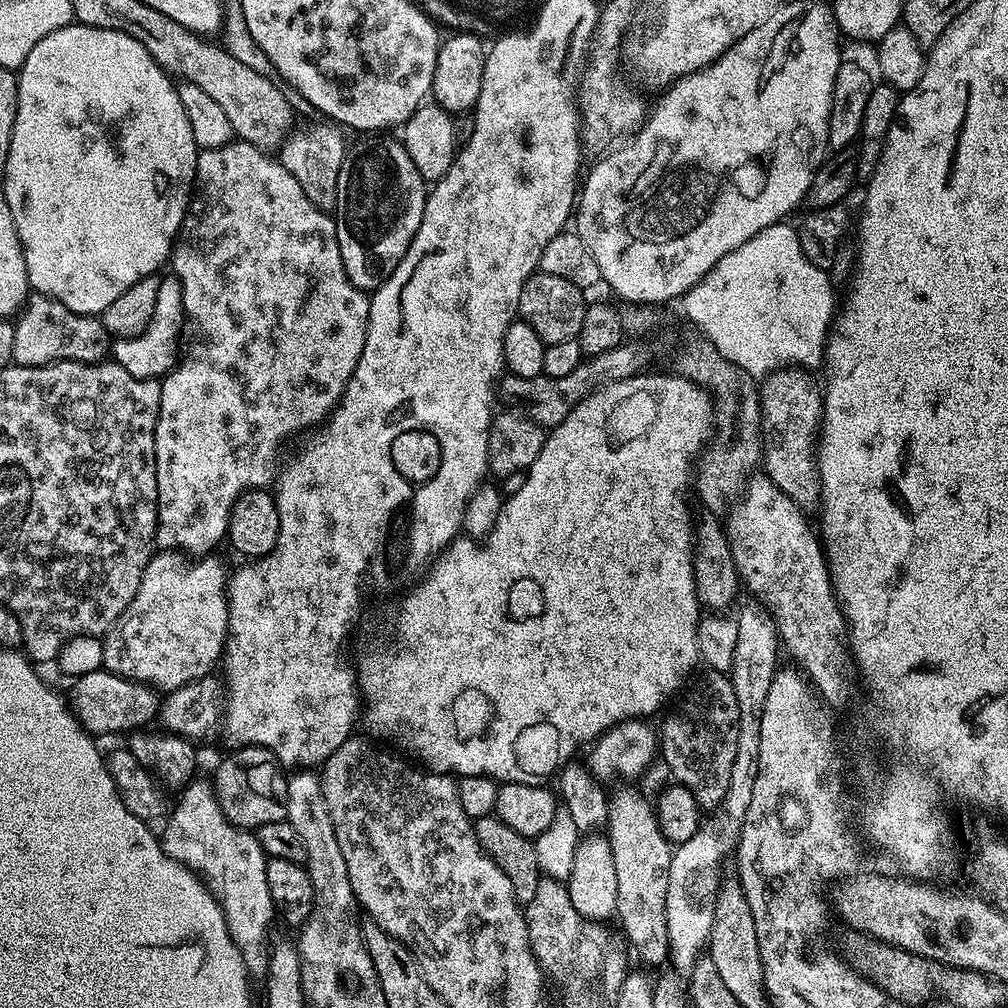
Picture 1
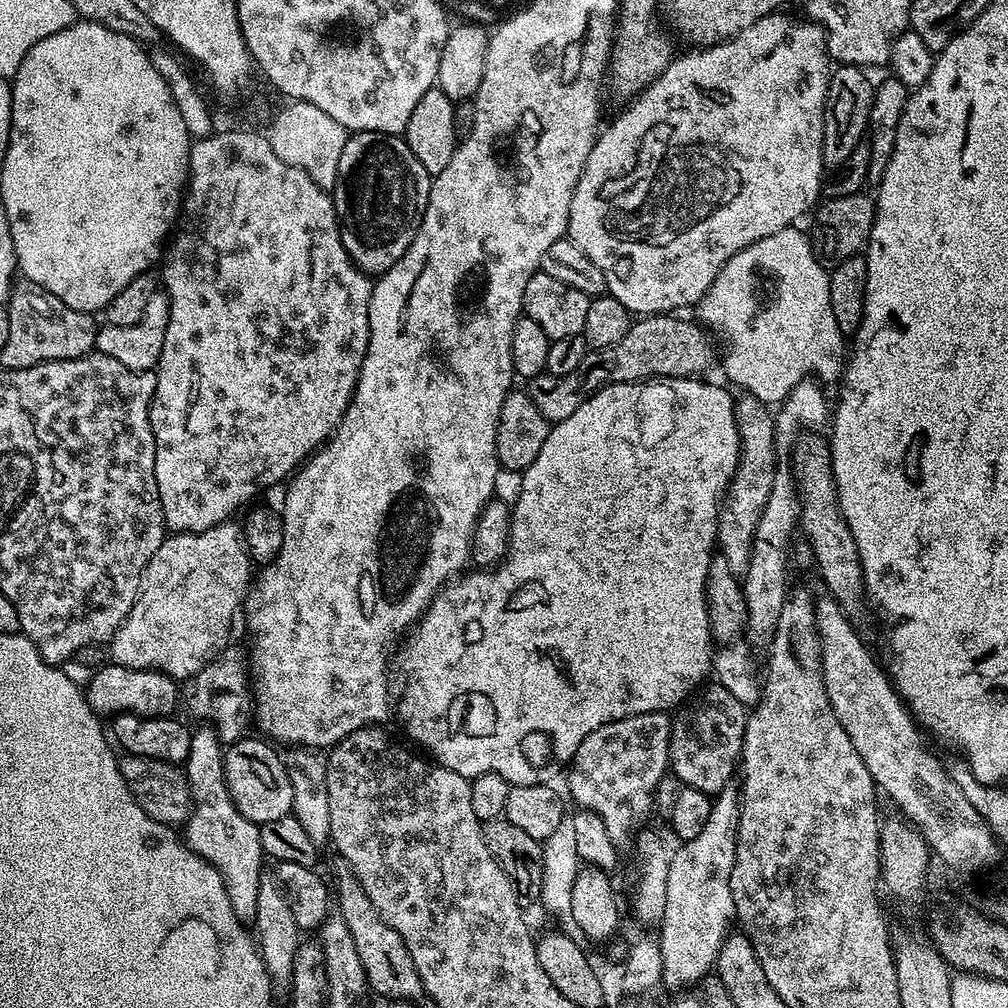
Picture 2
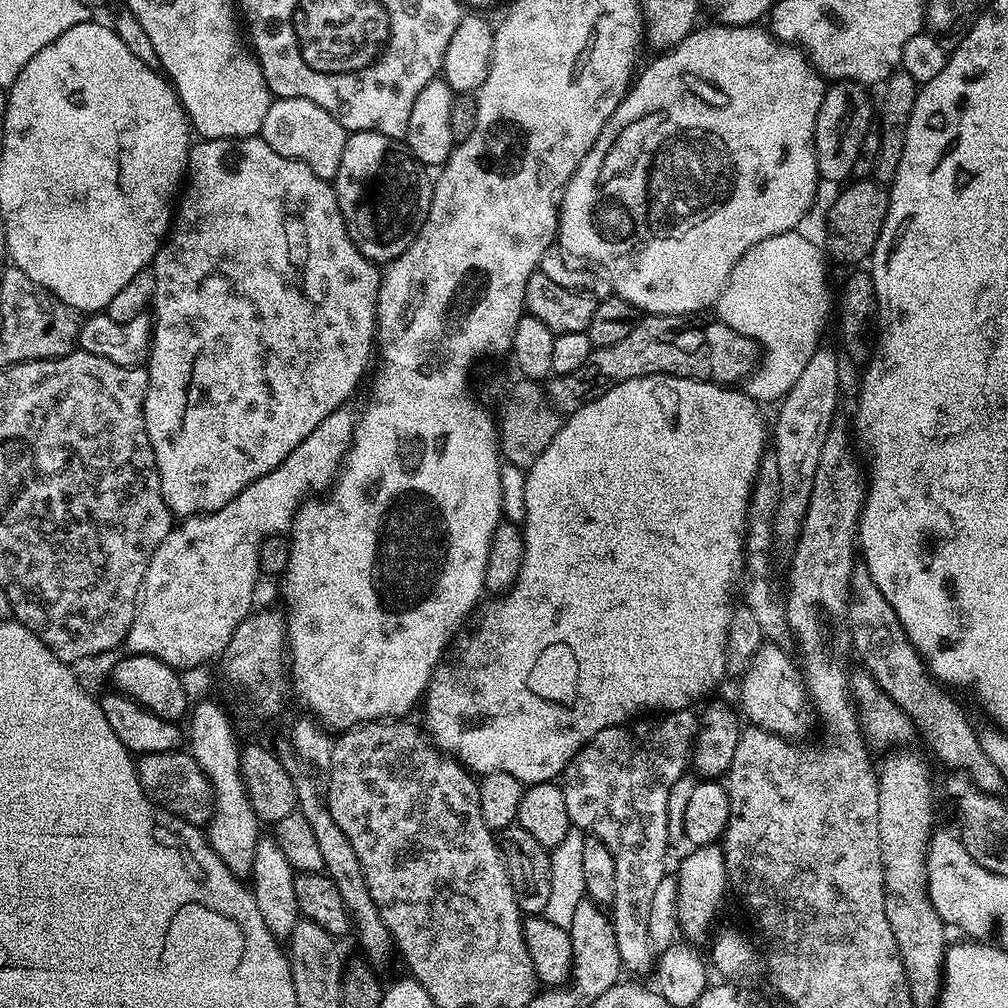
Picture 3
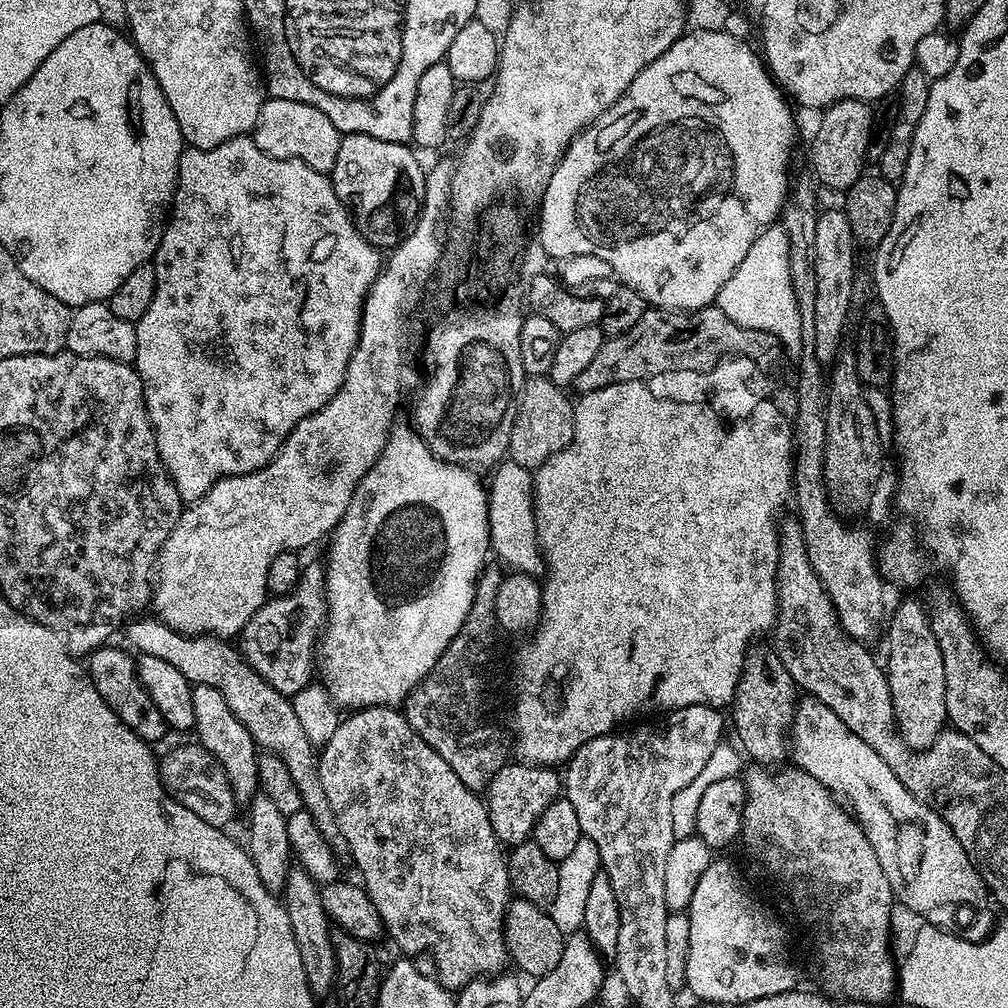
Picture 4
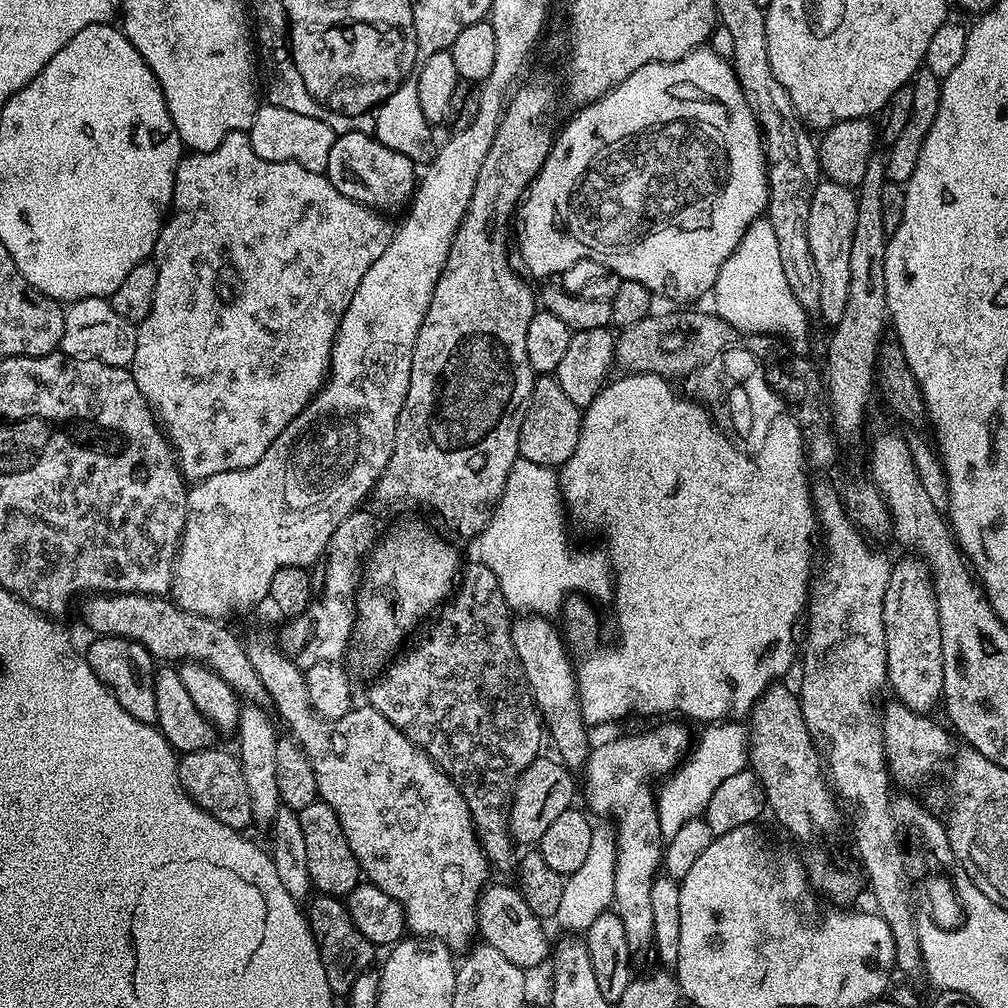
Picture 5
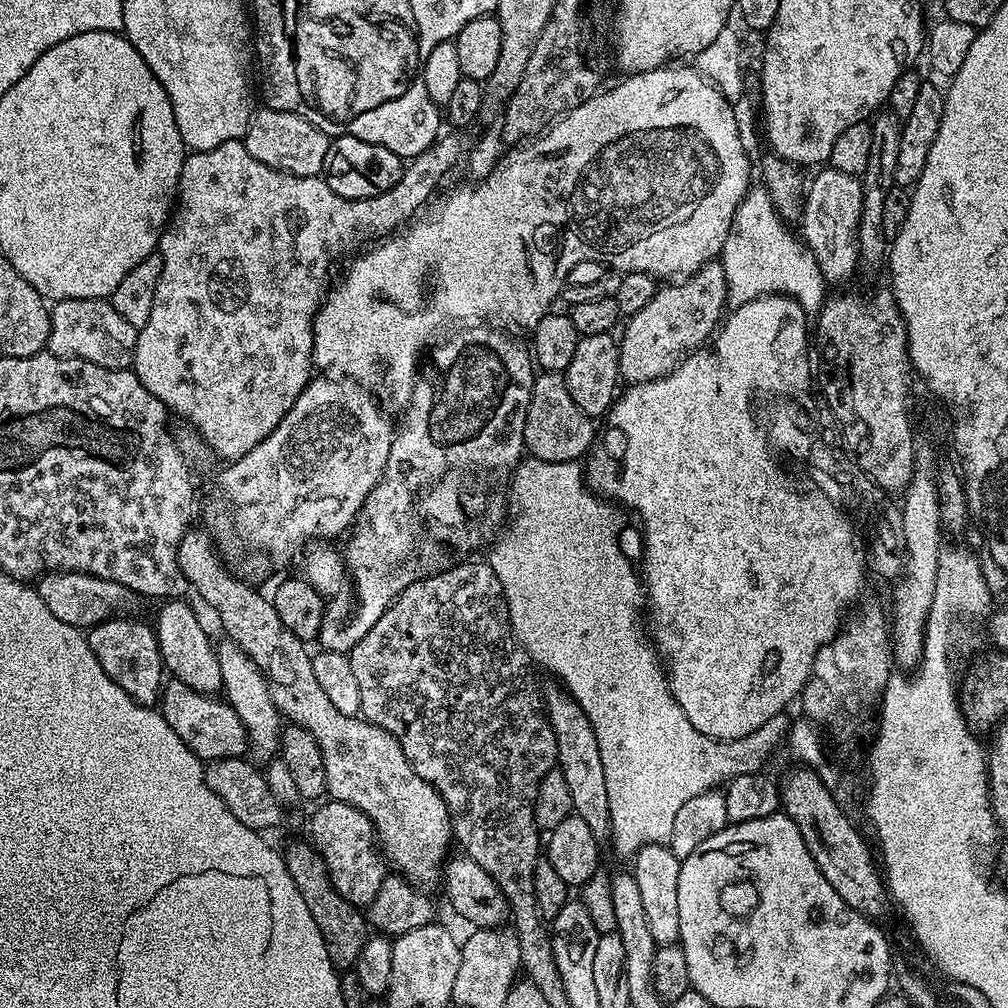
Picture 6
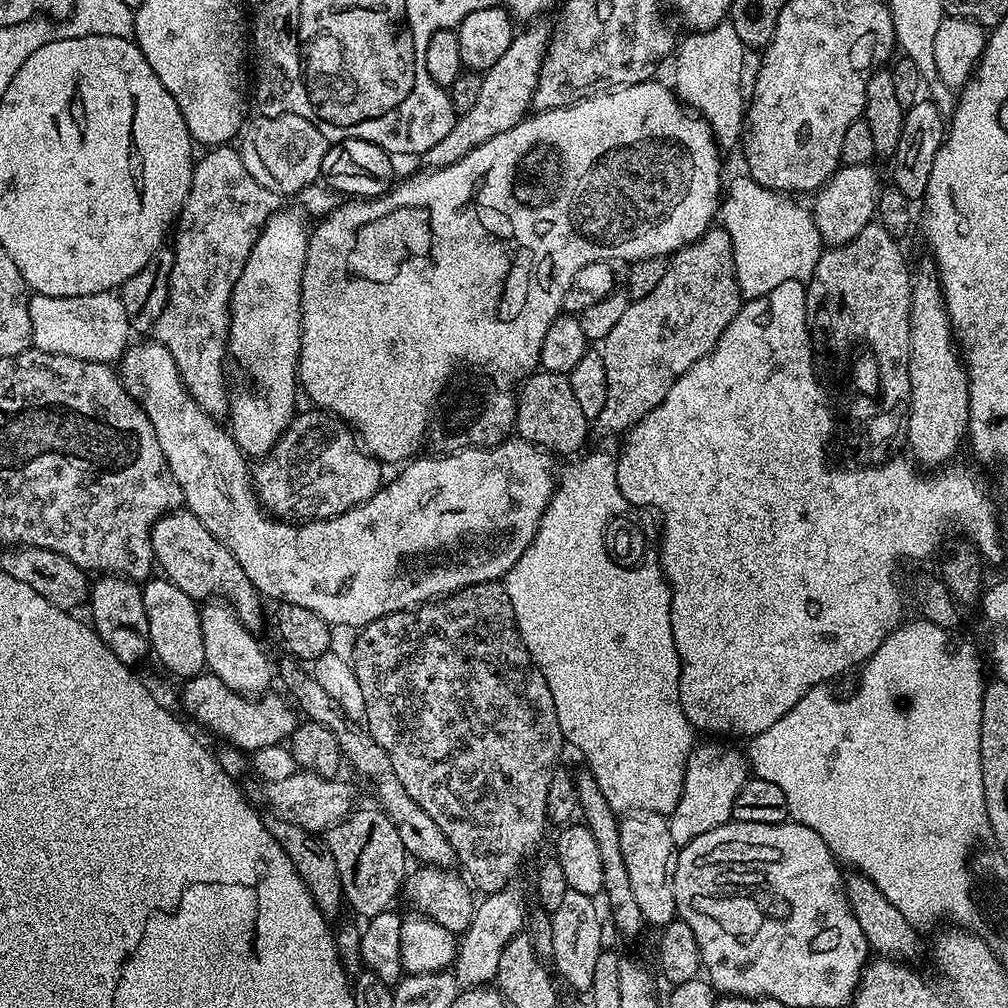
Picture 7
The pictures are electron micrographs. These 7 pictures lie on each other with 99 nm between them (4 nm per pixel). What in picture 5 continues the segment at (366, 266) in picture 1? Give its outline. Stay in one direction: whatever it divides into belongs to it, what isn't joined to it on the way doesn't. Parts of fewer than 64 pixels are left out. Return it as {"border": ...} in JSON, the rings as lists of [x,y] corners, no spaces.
{"border":[[[341,132],[336,137],[334,146],[330,146],[328,171],[330,183],[346,198],[356,200],[367,208],[388,210],[407,205],[412,199],[418,183],[418,168],[406,154],[398,154],[398,150],[390,150],[373,136],[361,132]]]}

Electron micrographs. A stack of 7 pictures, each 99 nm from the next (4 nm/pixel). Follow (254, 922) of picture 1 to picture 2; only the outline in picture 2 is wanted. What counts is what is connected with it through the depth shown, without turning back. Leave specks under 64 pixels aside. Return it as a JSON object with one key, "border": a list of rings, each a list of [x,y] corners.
{"border":[[[200,726],[192,733],[186,761],[188,785],[192,791],[192,812],[182,828],[182,839],[194,854],[216,867],[226,886],[229,909],[237,920],[252,922],[258,910],[258,886],[266,857],[260,841],[260,825],[242,818],[230,798],[224,777],[224,748],[215,727]]]}

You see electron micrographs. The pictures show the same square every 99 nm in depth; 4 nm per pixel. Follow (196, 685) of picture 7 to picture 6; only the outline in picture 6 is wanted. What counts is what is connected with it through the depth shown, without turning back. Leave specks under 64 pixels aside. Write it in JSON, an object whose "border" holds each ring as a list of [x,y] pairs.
{"border":[[[169,679],[163,685],[162,695],[158,701],[158,711],[164,715],[166,722],[170,722],[170,730],[174,730],[174,734],[178,734],[178,738],[182,738],[182,742],[186,742],[188,749],[200,760],[211,762],[241,758],[249,751],[248,732],[242,726],[242,718],[234,714],[232,705],[223,698],[217,698],[215,695],[205,694],[198,690],[190,690],[186,682]]]}

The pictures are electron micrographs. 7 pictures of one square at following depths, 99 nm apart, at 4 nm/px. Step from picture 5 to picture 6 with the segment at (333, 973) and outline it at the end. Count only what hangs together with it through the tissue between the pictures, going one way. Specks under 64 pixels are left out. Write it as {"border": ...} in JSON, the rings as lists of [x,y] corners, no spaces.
{"border":[[[307,839],[294,841],[288,849],[283,849],[282,855],[286,870],[290,870],[290,878],[294,878],[294,886],[298,886],[302,894],[302,902],[306,902],[314,922],[318,922],[318,934],[322,934],[322,942],[326,942],[326,954],[330,954],[330,962],[337,970],[351,969],[370,935],[365,913],[346,902],[346,898],[334,890],[326,864]]]}

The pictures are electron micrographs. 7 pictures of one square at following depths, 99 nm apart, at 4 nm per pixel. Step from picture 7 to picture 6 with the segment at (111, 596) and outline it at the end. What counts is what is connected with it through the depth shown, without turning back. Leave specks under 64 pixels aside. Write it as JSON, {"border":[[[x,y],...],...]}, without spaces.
{"border":[[[118,615],[87,629],[88,645],[90,650],[94,650],[94,658],[98,658],[105,674],[118,682],[118,686],[122,686],[122,690],[126,690],[126,694],[130,694],[136,704],[152,706],[159,701],[166,680],[160,647],[151,623],[139,624],[136,620],[128,619],[132,618]]]}

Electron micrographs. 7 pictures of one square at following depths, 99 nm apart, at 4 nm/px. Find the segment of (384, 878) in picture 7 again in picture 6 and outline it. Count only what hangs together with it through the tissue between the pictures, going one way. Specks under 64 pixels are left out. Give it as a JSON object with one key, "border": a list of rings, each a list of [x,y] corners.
{"border":[[[328,798],[320,806],[308,824],[312,831],[310,843],[326,864],[334,890],[356,908],[367,909],[368,904],[374,902],[374,894],[378,894],[386,875],[386,861],[378,847],[370,818],[341,800]]]}

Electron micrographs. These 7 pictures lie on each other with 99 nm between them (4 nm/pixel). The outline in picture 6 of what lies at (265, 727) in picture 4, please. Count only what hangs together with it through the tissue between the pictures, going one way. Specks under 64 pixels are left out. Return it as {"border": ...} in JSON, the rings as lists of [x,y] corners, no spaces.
{"border":[[[45,572],[35,581],[34,587],[54,618],[66,622],[66,626],[81,630],[98,626],[114,616],[131,613],[128,611],[138,601],[137,593],[131,592],[126,586],[85,572]]]}

